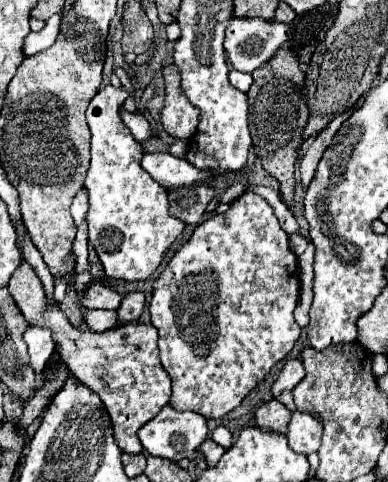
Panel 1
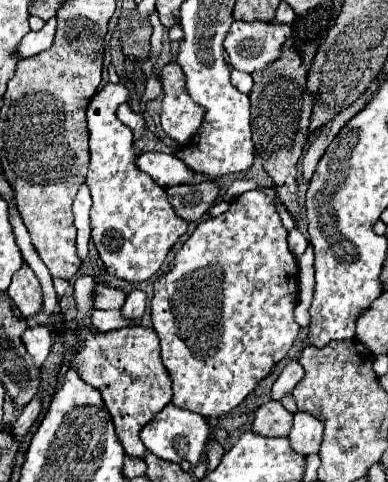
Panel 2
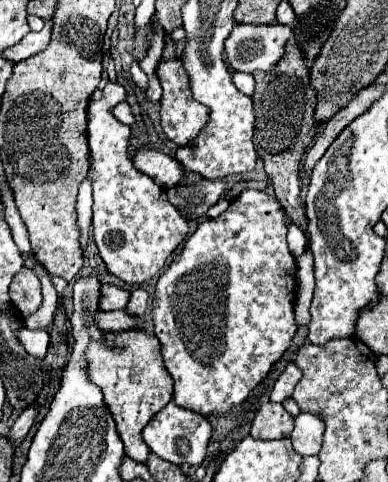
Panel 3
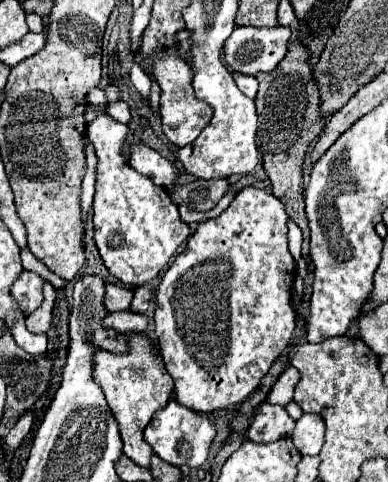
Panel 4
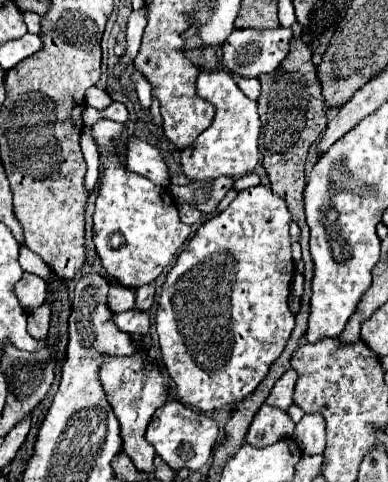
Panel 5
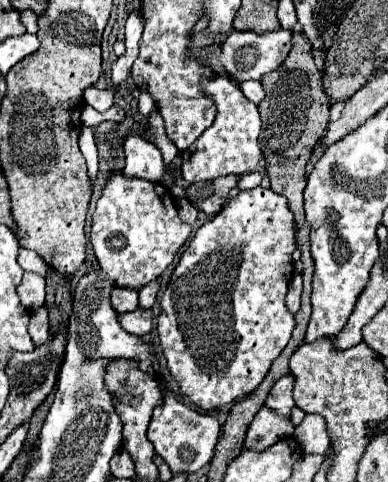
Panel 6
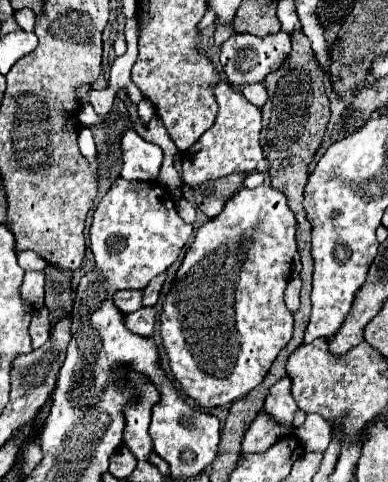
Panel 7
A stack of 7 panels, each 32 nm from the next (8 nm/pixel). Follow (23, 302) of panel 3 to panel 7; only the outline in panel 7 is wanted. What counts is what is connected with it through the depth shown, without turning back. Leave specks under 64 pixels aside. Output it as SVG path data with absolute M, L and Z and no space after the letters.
M26 272L24 282L20 286L22 300L30 306L44 304L44 274L42 272Z

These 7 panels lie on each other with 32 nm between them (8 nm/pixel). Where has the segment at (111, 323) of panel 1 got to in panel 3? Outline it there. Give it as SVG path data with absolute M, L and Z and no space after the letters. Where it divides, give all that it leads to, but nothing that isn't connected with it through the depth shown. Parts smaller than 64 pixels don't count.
M100 310L94 320L96 320L96 326L104 332L120 332L120 330L130 330L130 328L142 328L142 320L128 316L124 310L116 310L116 312L102 312Z

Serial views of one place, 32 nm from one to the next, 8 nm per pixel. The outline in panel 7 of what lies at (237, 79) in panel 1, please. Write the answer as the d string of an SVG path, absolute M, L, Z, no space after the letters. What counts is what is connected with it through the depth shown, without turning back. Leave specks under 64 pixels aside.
M246 84L244 88L240 88L242 90L242 94L252 102L252 104L256 104L258 108L266 102L266 88L262 86L262 84Z

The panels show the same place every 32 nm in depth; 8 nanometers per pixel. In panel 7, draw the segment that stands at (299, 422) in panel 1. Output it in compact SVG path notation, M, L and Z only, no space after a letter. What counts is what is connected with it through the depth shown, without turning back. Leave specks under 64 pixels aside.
M308 414L306 422L300 428L296 428L296 436L306 452L324 454L332 440L332 430L320 414Z

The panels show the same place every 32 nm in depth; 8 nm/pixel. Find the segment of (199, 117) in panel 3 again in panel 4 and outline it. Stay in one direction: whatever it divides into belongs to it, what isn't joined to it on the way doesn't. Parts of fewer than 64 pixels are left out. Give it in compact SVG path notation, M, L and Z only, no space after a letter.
M160 54L154 60L152 76L162 88L160 96L160 116L162 116L162 128L166 138L176 146L186 146L198 138L202 128L212 118L212 108L208 104L202 104L196 100L192 90L192 70L186 62L178 62L178 54Z

